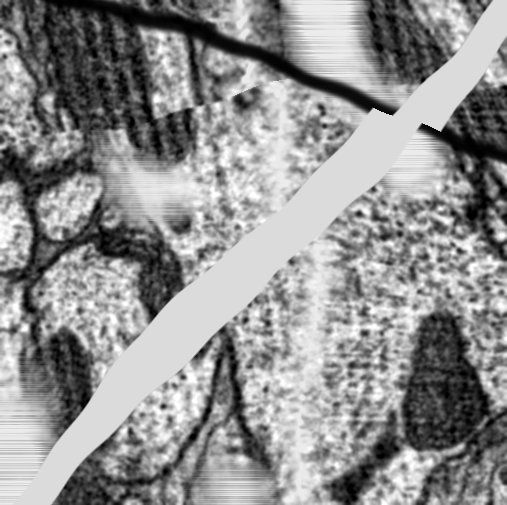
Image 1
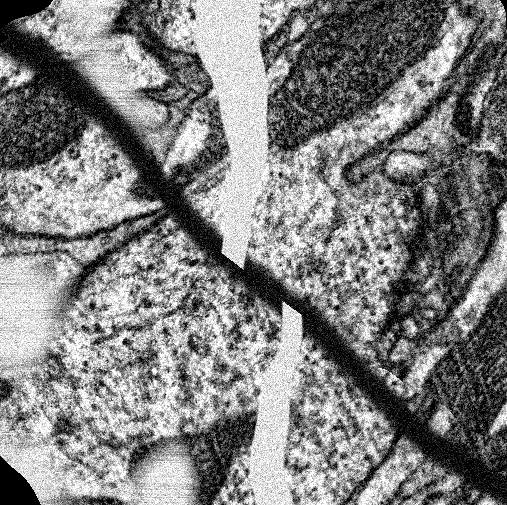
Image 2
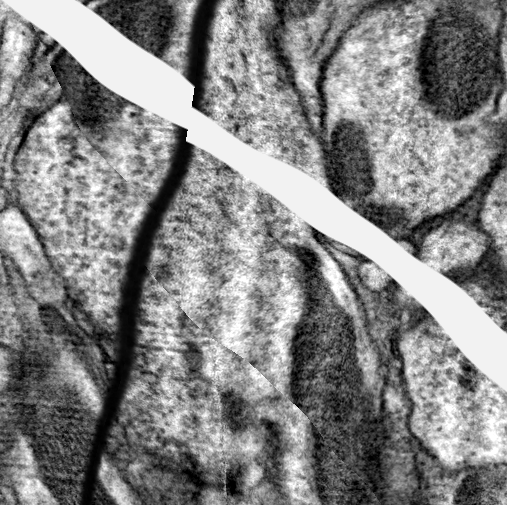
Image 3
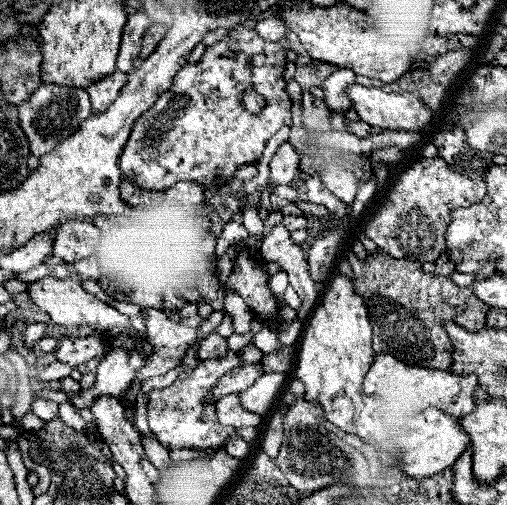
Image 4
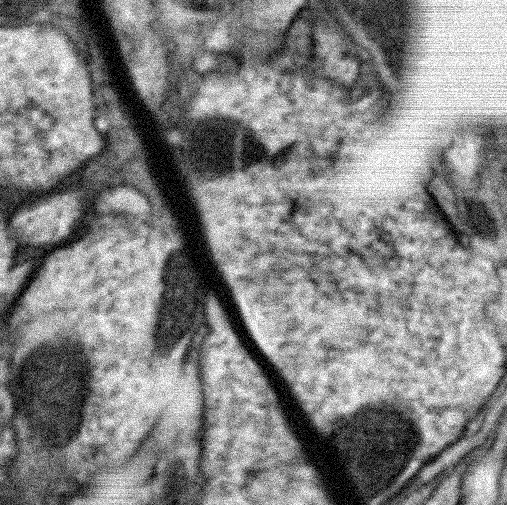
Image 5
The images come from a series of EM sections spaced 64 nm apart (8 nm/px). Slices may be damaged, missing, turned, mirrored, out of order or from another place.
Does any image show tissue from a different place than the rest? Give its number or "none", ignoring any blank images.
4

